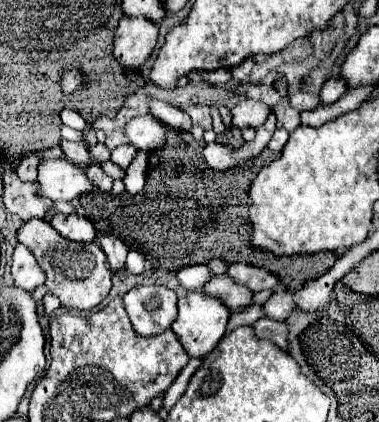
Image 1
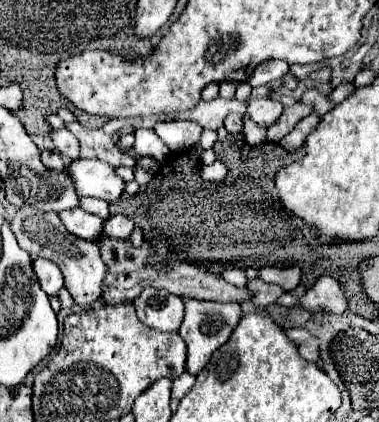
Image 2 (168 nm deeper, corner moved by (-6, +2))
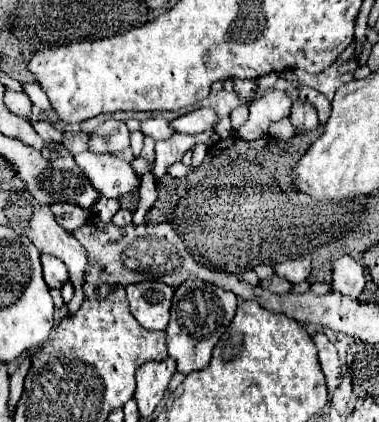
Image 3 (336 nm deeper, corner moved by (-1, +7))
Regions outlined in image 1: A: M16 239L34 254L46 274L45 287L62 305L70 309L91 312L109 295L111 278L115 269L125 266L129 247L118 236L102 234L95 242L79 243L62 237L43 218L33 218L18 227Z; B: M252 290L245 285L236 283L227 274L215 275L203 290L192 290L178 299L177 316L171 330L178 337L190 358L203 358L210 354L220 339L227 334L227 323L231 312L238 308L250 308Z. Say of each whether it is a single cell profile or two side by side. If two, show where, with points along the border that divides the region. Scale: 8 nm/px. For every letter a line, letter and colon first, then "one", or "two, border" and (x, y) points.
A: two, border (97, 240), (105, 256), (112, 272)
B: two, border (202, 291), (219, 298), (231, 311)

